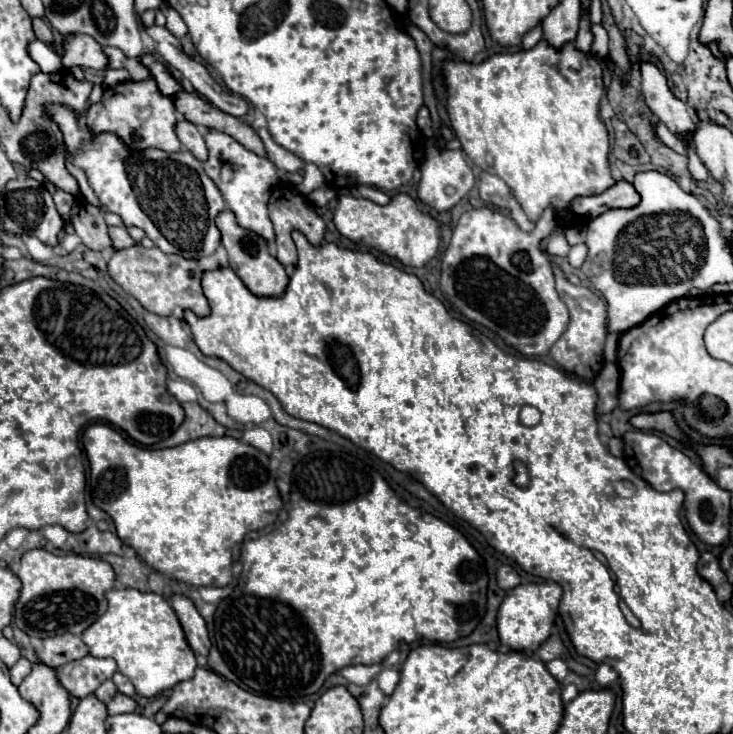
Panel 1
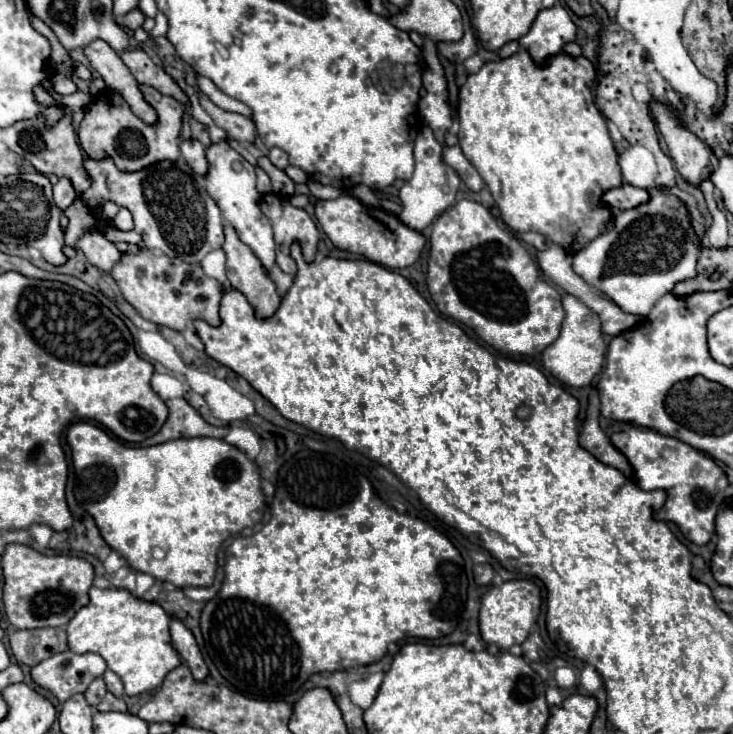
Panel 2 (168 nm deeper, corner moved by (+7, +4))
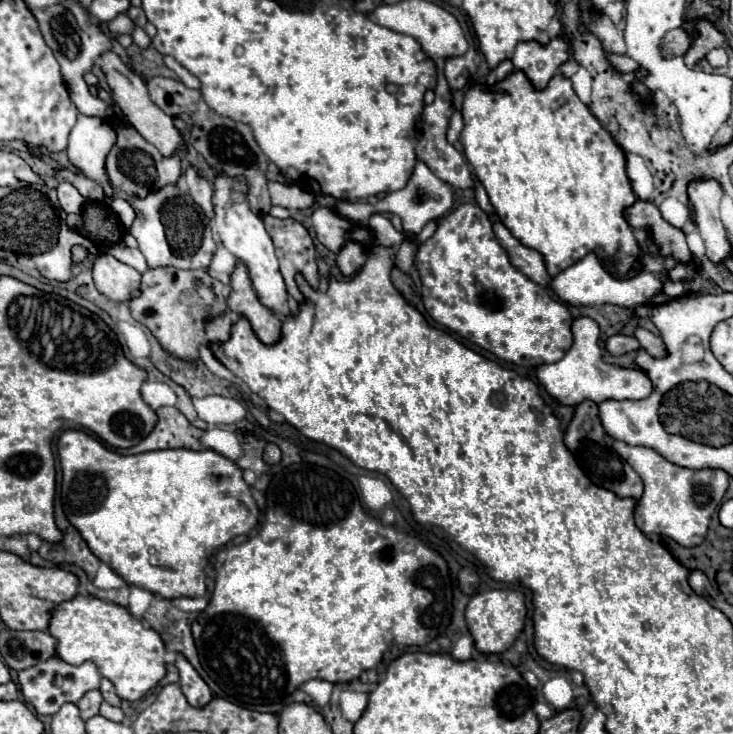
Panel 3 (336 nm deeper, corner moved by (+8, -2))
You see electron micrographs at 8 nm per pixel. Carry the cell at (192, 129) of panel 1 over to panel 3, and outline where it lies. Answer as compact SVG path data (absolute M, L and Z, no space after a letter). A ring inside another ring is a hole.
M188 166L184 172L184 178L188 182L188 192L200 204L206 212L206 216L212 216L212 184L198 172L196 166Z

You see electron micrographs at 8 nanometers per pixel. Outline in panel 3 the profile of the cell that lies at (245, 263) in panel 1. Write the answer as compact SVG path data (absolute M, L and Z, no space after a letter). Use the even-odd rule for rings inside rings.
M236 262L236 268L232 272L232 282L230 282L230 296L228 296L228 306L236 312L248 318L252 330L256 332L256 336L264 342L264 344L274 344L280 338L280 328L282 322L278 320L278 316L266 308L258 294L252 288L250 276L248 276L248 268L244 262Z

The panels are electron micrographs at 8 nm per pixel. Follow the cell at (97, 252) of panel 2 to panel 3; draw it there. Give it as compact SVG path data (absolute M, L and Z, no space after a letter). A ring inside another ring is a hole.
M98 254L94 256L92 276L96 288L110 300L126 302L138 294L140 274L116 260L112 254Z

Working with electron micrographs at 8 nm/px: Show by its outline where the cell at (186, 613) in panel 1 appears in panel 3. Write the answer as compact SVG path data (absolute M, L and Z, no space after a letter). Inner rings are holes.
M176 654L176 668L180 670L180 686L188 702L196 708L204 706L208 700L212 700L212 692L208 684L200 678L200 674L192 668L192 664L184 658L184 654Z

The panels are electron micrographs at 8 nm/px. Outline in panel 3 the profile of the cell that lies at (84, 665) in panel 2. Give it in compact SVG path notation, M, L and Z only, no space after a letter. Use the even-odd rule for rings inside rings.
M54 656L52 660L40 662L28 670L18 672L18 684L20 684L20 690L26 698L26 702L30 702L36 708L36 712L42 716L56 714L60 710L60 706L66 702L78 702L88 690L94 690L100 686L100 678L102 676L94 662L84 662L80 666L72 666L64 660L60 660L58 656Z

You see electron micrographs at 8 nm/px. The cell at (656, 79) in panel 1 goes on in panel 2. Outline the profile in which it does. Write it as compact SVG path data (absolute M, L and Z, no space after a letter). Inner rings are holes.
M653 100L651 112L657 120L661 136L667 142L667 150L677 172L685 178L685 182L699 188L701 182L709 178L709 170L713 170L713 152L673 116L669 106Z

